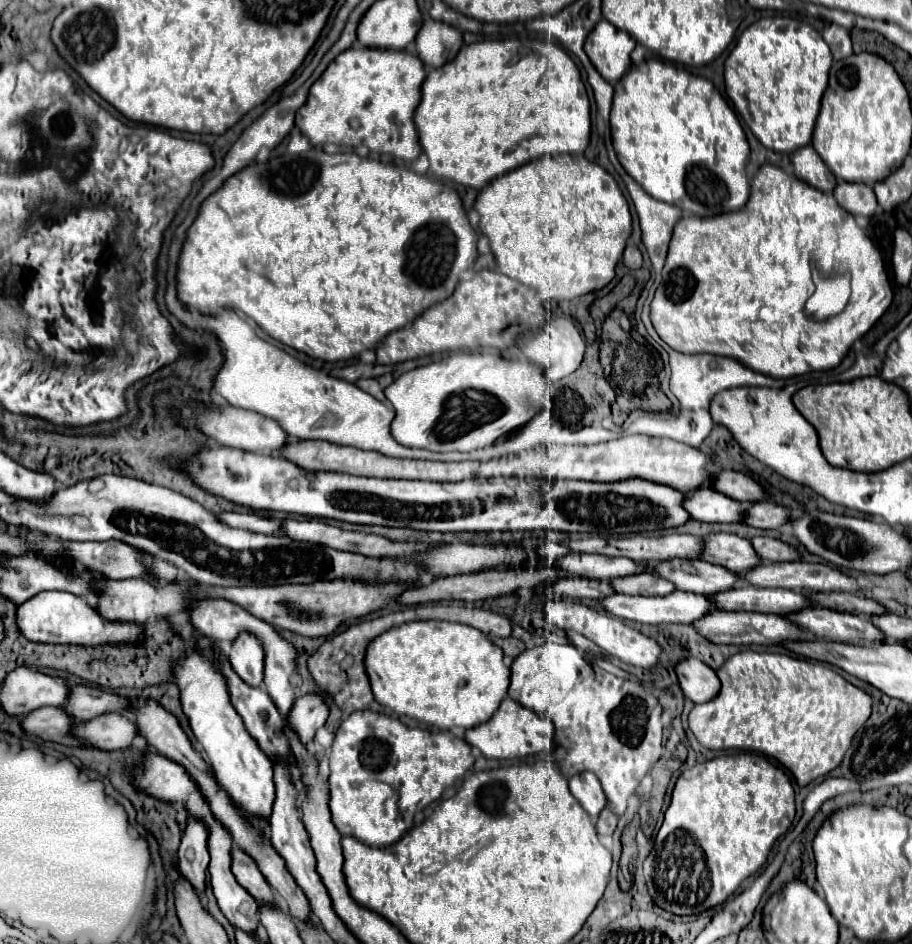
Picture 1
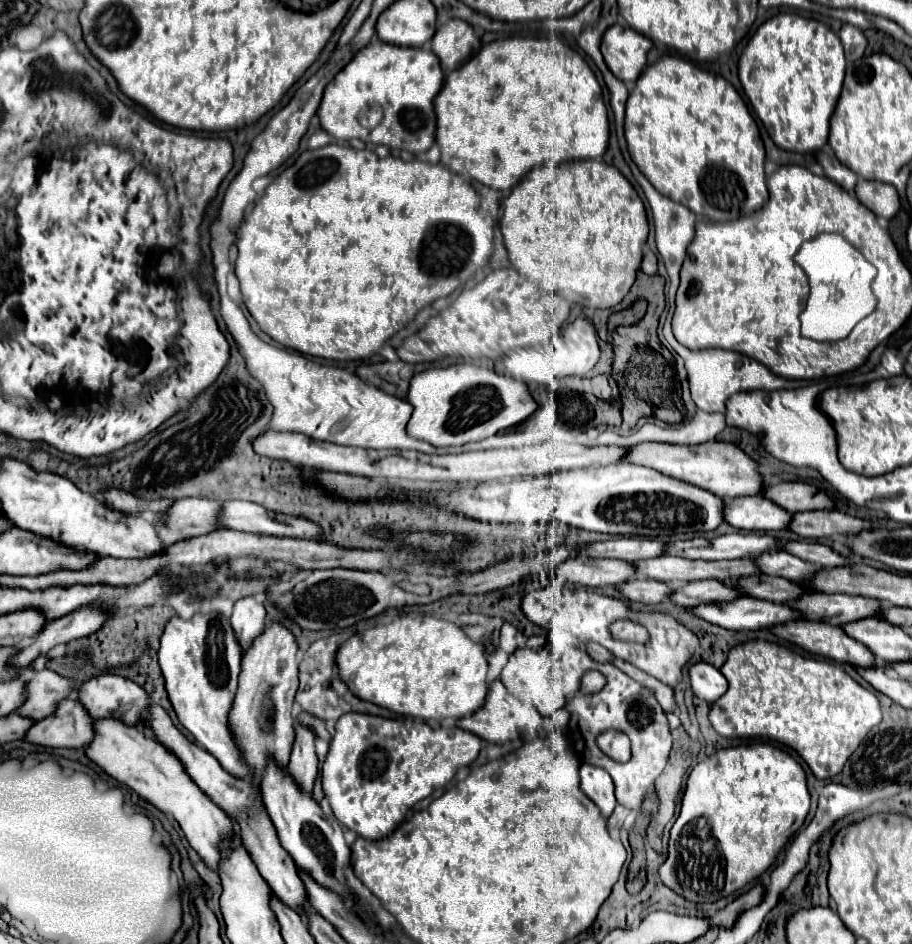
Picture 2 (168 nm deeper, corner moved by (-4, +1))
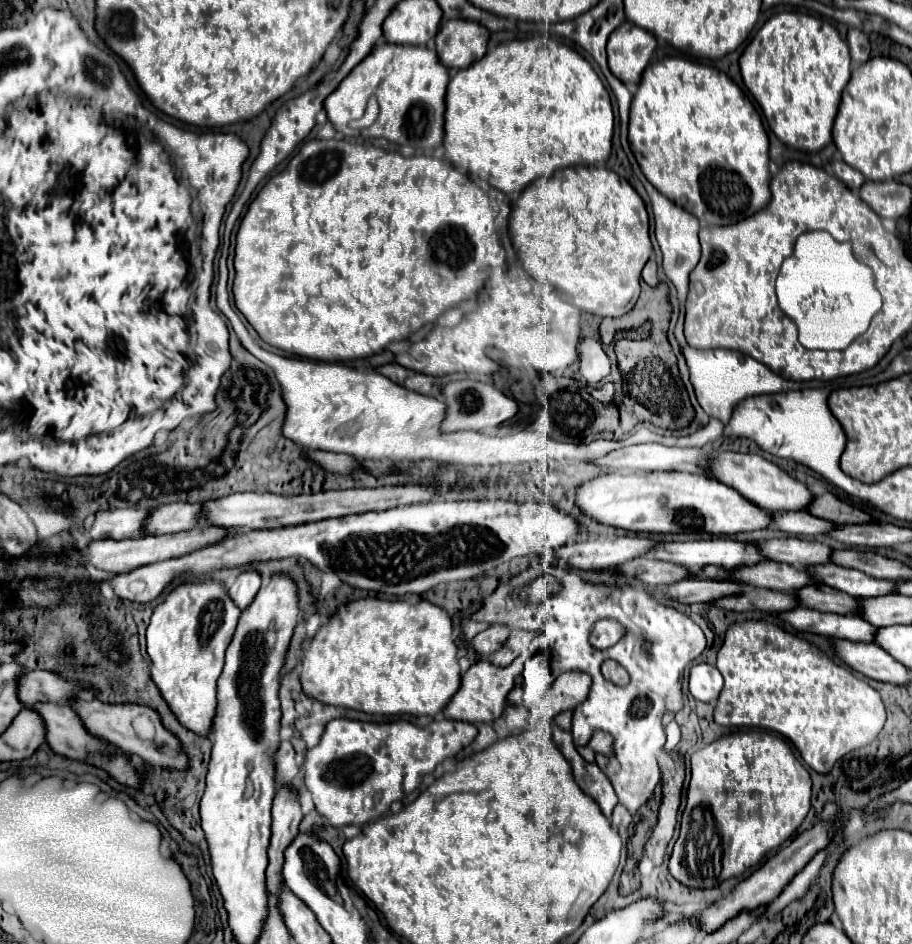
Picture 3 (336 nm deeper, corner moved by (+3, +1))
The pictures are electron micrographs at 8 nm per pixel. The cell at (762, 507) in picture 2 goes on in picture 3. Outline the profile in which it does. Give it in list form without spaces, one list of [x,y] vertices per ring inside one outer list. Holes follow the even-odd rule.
[[[784,512],[784,514],[774,514],[772,528],[792,532],[798,536],[824,536],[826,532],[830,532],[830,528],[838,528],[838,526],[834,526],[830,520],[818,520],[816,516],[810,516],[810,512]]]

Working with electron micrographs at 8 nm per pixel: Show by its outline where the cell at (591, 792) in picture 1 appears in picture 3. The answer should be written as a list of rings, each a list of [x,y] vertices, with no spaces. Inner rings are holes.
[[[554,728],[554,740],[556,740],[558,748],[562,750],[564,758],[570,762],[576,784],[582,788],[584,794],[588,794],[590,798],[594,798],[596,804],[602,808],[604,816],[610,818],[614,806],[618,804],[618,798],[616,798],[616,792],[612,788],[610,780],[606,778],[606,774],[596,764],[588,764],[576,752],[576,746],[572,742],[570,732],[564,732],[560,728]]]

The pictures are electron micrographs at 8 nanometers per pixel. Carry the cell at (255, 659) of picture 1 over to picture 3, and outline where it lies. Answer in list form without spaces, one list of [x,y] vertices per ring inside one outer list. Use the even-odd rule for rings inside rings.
[[[246,570],[230,586],[230,598],[244,610],[254,600],[254,594],[258,590],[260,590],[260,572],[258,570]]]

